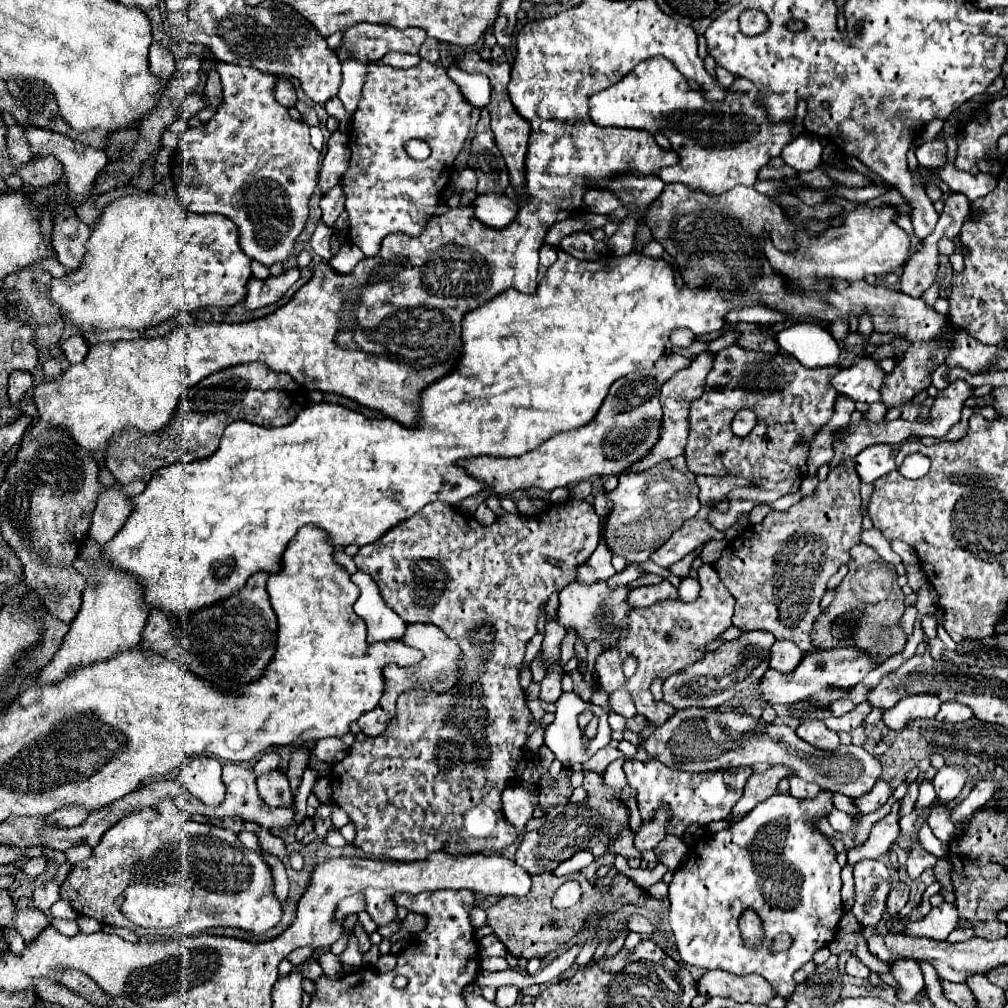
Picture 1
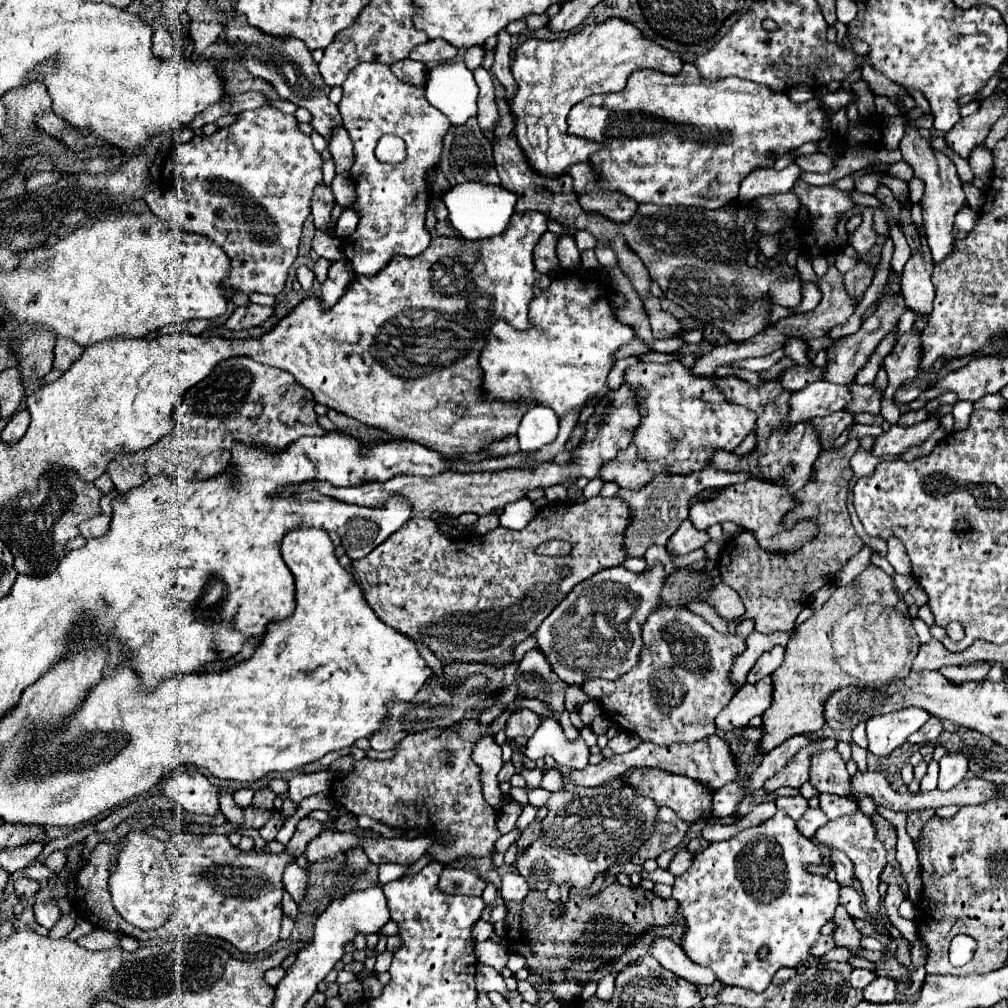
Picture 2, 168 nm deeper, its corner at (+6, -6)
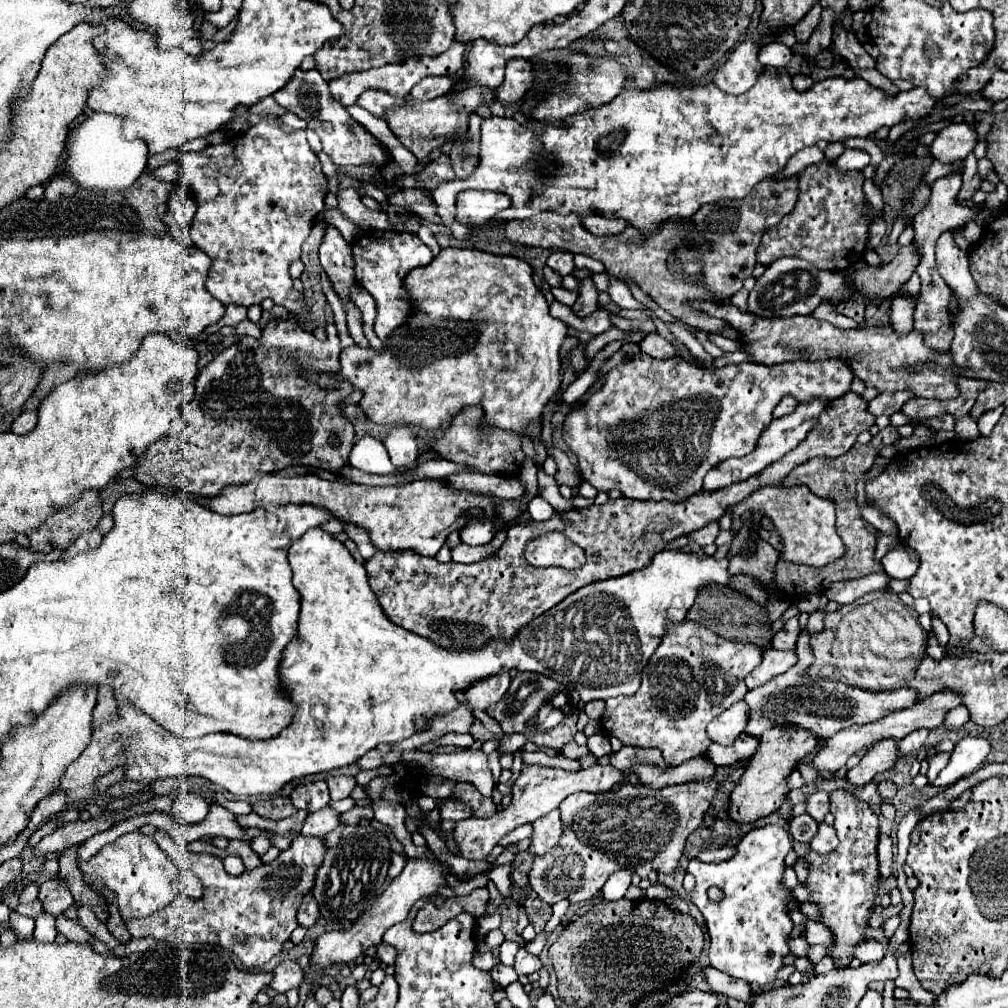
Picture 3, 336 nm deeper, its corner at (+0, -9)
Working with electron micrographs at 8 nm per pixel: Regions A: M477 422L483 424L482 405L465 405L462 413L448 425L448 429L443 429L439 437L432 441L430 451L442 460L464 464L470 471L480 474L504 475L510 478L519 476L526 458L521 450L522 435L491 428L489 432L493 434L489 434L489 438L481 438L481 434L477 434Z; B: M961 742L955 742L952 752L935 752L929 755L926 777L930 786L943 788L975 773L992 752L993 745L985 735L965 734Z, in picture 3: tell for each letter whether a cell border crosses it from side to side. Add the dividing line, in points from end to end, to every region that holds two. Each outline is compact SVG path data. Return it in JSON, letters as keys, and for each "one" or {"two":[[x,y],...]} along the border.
{"A":"one","B":{"two":[[952,752],[948,761],[930,781]]}}

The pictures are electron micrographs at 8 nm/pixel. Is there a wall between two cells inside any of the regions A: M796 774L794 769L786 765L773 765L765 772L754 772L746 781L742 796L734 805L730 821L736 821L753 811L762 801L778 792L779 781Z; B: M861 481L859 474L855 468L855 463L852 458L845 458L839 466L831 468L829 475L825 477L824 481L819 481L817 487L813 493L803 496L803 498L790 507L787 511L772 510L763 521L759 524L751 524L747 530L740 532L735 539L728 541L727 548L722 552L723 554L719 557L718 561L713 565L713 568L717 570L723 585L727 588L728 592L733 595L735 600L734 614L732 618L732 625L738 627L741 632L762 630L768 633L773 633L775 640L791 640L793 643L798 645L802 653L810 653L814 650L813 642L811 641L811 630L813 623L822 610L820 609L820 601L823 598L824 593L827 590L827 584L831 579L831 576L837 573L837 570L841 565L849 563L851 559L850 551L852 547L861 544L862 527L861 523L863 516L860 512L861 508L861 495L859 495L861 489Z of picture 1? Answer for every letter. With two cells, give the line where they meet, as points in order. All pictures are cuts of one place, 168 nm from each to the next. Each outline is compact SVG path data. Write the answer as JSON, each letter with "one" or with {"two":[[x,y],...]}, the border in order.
{"A":"one","B":"one"}

